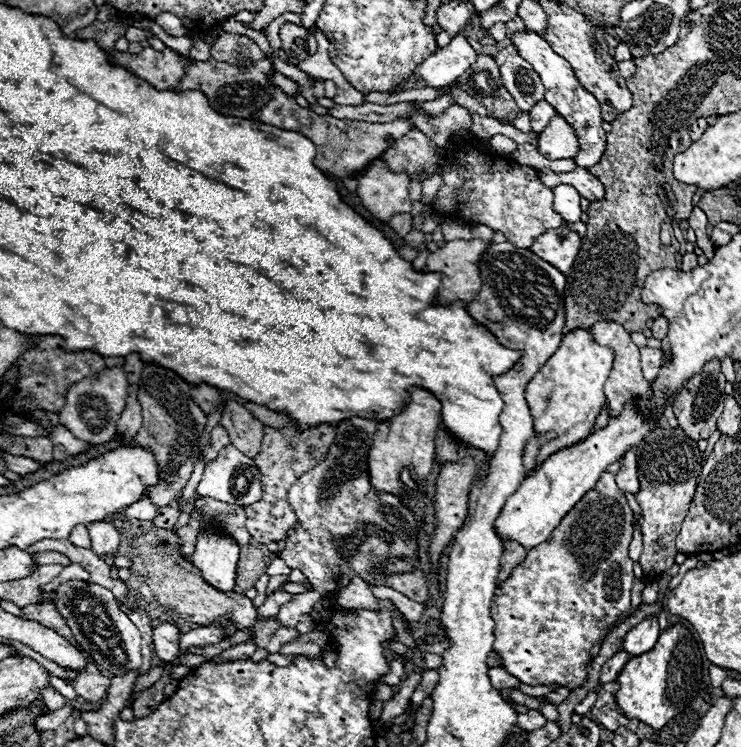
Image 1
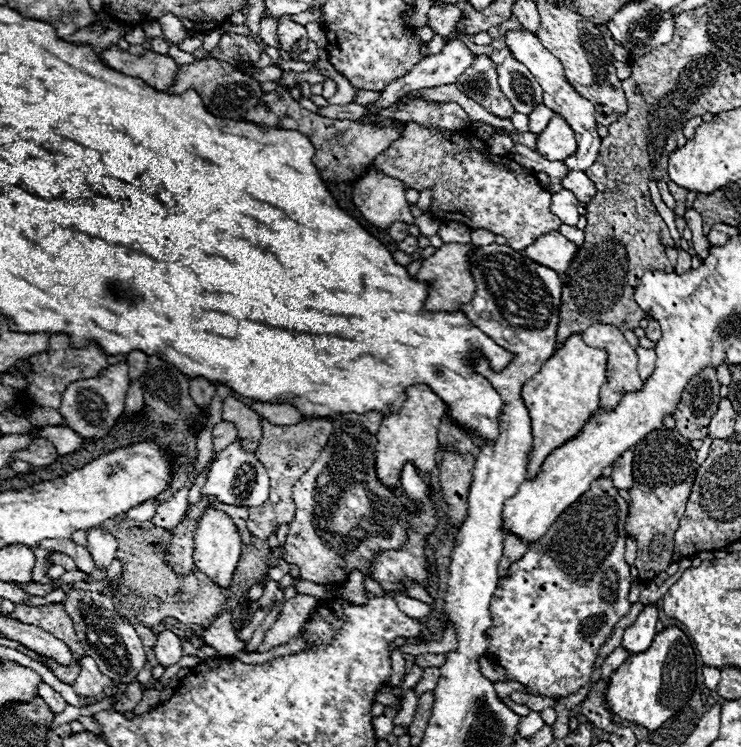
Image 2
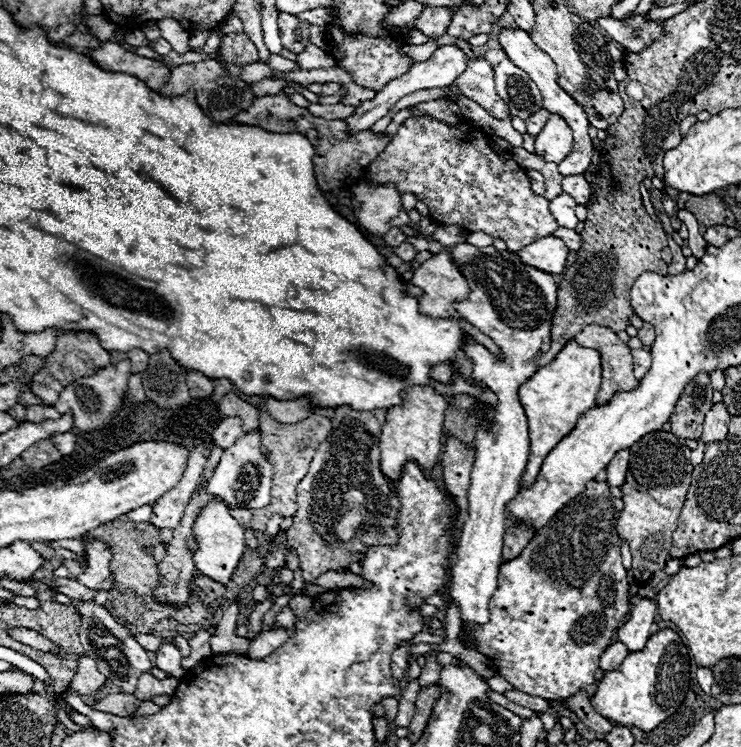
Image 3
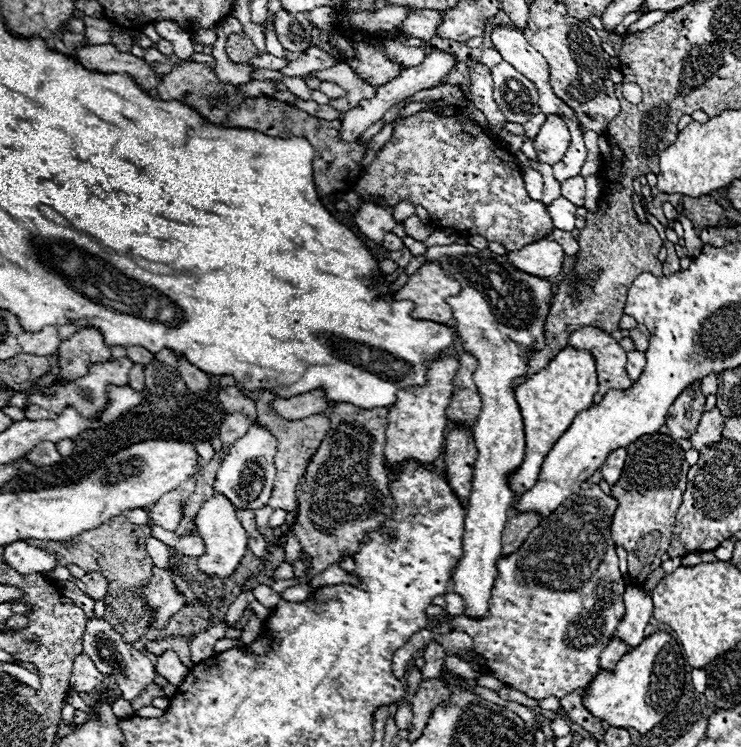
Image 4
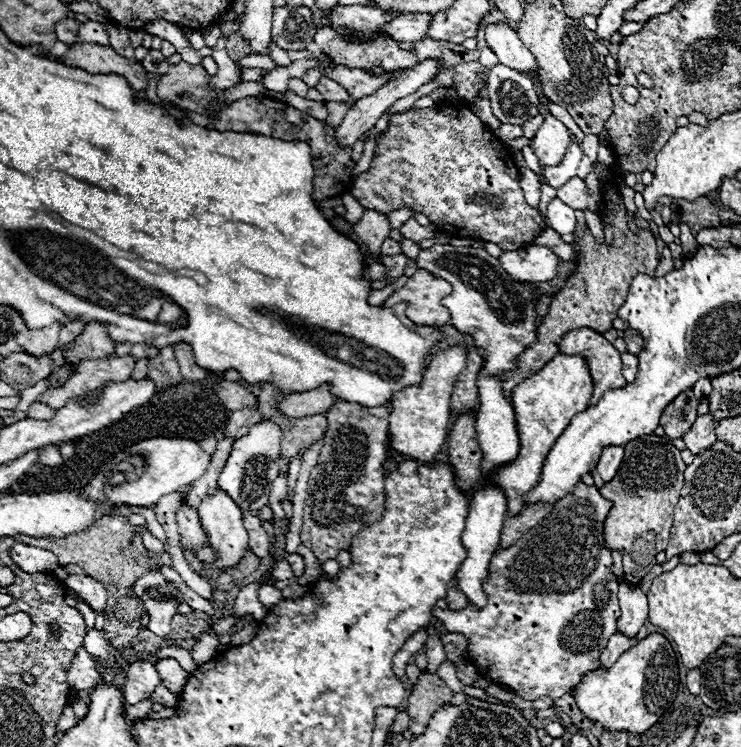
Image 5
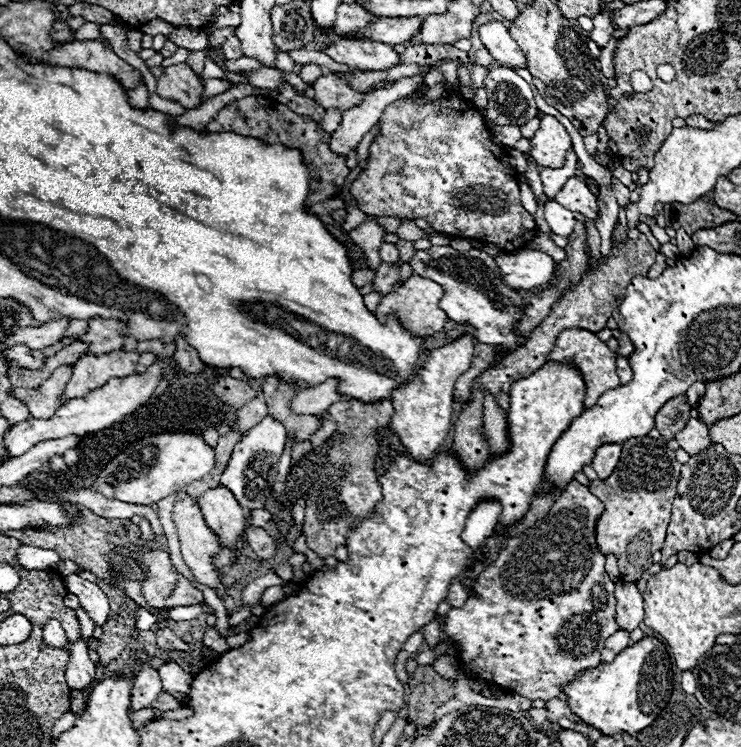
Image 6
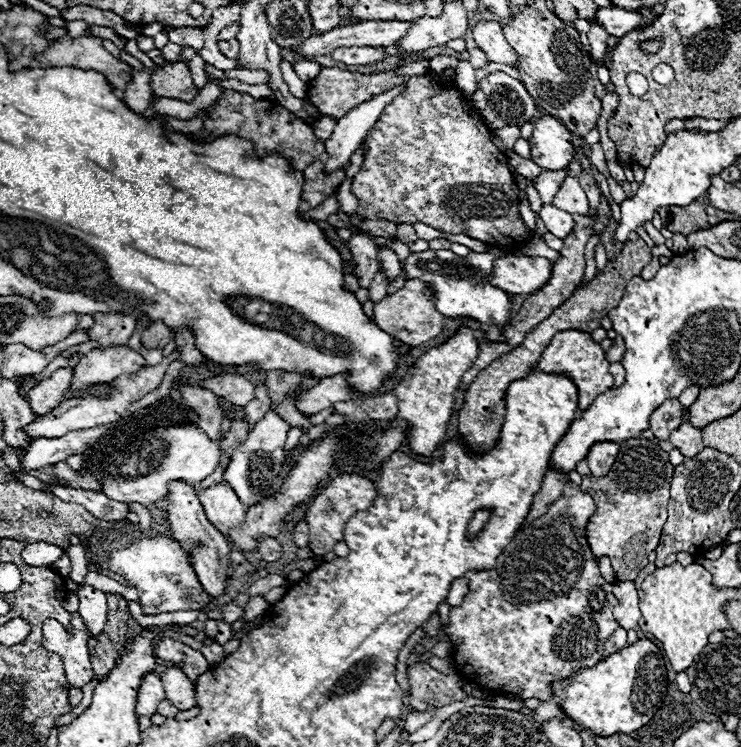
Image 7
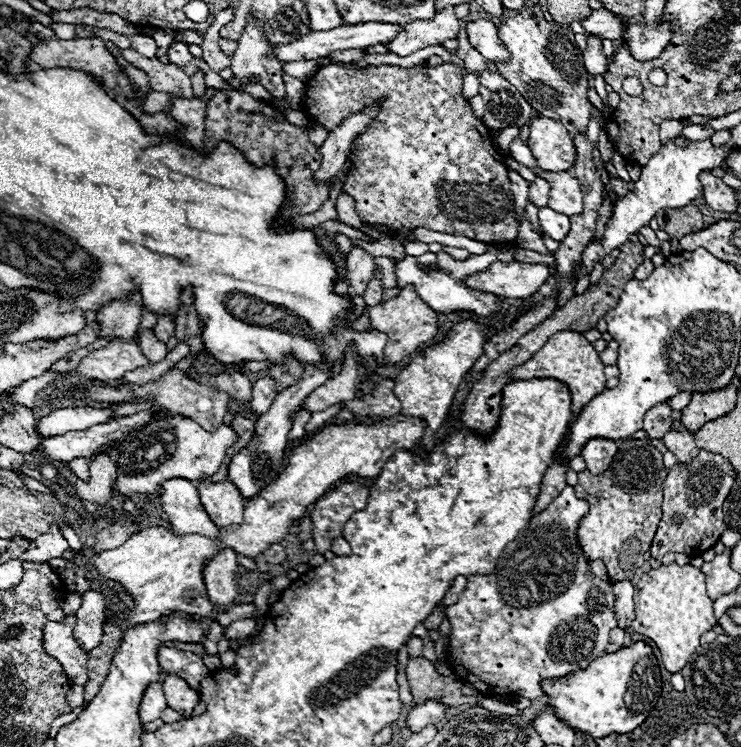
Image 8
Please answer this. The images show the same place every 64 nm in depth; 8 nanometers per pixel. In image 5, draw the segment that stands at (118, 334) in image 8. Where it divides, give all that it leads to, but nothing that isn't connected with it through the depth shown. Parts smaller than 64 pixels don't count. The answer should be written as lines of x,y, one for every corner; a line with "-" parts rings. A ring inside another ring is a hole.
92,320
86,324
86,330
82,336
78,336
74,342
64,346
64,358
66,366
72,370
80,360
96,360
96,358
106,358
114,354
116,342
108,334
108,326
104,322

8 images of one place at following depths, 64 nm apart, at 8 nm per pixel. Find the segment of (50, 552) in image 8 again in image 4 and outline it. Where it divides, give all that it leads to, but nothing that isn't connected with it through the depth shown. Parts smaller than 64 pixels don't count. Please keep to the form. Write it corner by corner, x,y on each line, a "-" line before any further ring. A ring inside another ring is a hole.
22,540
8,544
4,550
4,556
6,556
6,564
10,564
10,568
14,568
22,574
46,572
46,570
54,570
54,566
56,566
54,554
34,548

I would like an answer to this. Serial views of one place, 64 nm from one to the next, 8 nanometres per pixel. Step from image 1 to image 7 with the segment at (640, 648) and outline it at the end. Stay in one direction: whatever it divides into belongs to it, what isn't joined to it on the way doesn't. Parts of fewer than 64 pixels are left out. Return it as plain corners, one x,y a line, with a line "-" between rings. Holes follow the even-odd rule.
614,582
614,596
618,604
614,606
614,618
618,620
620,628
632,630
636,628
640,620
640,608
638,608
638,590
634,582

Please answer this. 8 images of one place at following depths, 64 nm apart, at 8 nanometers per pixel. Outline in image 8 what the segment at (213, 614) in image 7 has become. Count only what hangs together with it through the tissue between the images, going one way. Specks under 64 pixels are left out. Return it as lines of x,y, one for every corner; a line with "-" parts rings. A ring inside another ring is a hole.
240,604
240,606
230,606
226,612
218,614
218,622
222,626
228,626
234,620
242,620
242,618
254,618
256,616
256,608
252,604

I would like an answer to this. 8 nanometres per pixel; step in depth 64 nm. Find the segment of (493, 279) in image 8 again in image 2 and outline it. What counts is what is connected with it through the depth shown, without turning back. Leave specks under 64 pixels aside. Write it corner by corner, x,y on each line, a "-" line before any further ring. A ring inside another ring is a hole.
550,232
546,236
540,236
530,248
524,248
526,256
546,268
552,268
558,274
564,274
568,270
568,264
572,256
576,254
576,246
568,242
560,232

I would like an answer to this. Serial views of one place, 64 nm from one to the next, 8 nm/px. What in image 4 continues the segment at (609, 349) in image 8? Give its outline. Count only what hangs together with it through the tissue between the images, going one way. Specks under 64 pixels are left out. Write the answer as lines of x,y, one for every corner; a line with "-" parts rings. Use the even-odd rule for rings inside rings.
642,326
632,328
630,330
630,338
632,338
636,350
640,350
640,352
646,350
646,346
648,346
648,330
646,328
642,328

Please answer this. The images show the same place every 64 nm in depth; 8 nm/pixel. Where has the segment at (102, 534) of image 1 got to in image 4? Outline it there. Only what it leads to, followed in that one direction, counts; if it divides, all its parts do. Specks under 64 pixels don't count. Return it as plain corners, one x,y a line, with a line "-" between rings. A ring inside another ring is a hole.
98,572
86,574
82,578
72,578
72,582
76,584
76,588
80,588
84,594
88,594
94,600
102,600
106,596
106,580

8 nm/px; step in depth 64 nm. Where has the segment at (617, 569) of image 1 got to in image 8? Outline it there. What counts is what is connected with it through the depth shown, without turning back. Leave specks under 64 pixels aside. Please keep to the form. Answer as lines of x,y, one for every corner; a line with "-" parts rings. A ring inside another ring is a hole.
566,486
548,506
546,510
542,510
538,516
534,516
530,520
530,526
524,528
522,532
518,532
518,536
504,548
502,556
498,558
498,568
492,576
468,576
468,586
466,590
460,594
458,602
452,604
452,606
446,606
446,616
450,620
450,626
452,626
452,632
448,636
448,656
446,656
446,662
452,666
452,668
464,668
464,670
454,670
454,674
458,674
462,680
466,682
472,682
476,686
478,692
484,692
484,694
508,694
508,696
522,696
522,698
542,698
544,692
540,688
540,682
546,680
546,678
562,678
562,676
568,676
570,672
576,672
576,670
582,670
586,668
594,658
602,656
606,652
606,644
608,644
608,636
610,636
610,630
618,626
616,622
616,614
614,614
614,592
612,592
612,584
606,582
606,580
600,580
600,578
594,578
590,572
588,572
588,560
582,556
582,550
580,546
576,544
576,526
580,522
580,518
588,514
588,502
586,500
580,500
574,496
574,488
572,486

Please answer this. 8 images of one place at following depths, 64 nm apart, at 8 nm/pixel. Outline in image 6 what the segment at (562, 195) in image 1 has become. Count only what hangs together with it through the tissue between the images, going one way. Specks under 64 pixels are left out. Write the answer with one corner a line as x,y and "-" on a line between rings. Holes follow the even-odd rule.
550,200
544,204
544,218
552,230
552,234
558,236
570,236
574,232
574,214
566,208
562,208
558,202

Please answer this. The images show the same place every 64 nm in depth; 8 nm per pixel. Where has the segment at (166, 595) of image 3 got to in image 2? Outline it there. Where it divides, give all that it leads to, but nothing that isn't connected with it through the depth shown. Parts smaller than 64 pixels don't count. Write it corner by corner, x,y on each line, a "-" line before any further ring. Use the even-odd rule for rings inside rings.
200,498
196,504
190,504
184,520
174,528
170,530
172,532
172,540
170,540
170,546
168,546
168,554
166,554
166,564
172,572
176,574
190,574
196,570
194,562
192,562
192,552
194,552
194,546
192,546
192,536
194,536
194,530
196,530
196,522
198,518
202,516
202,512
208,508
208,504
212,502
212,498

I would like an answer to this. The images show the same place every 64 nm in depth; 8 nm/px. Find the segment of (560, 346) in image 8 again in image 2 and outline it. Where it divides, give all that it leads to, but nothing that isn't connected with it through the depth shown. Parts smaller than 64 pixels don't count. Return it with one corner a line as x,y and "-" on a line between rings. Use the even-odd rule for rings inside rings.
592,324
590,328
586,328
582,334
582,340
588,344
588,346
594,346
594,348
602,348
606,350
608,354
608,368
606,368
606,382
602,384
602,392
600,392
600,404
602,408
606,410
612,410
618,400
626,394
626,392
636,392
644,386
644,380
638,376
638,370
636,370
636,352
634,348
624,340
622,332
614,326
608,326
608,324

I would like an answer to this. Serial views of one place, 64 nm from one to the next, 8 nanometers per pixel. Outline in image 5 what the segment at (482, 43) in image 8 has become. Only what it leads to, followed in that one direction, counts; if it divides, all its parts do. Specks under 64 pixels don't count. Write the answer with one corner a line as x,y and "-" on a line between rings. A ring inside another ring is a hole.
498,22
498,24
488,24
486,30
484,30
484,38
486,38
488,48
498,56
498,62
500,62
500,64
506,64
506,66
510,66
510,68
514,68
514,70
518,70
518,72
532,72
534,78
538,80
534,56
532,56
532,54
528,52
528,48
518,40
516,32
514,32
508,24
502,24
502,22

